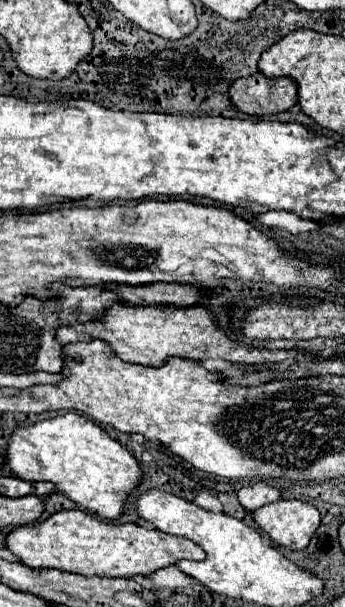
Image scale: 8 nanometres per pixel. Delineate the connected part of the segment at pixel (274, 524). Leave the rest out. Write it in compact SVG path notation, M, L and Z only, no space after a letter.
M275 501L275 503L269 503L269 505L263 505L259 509L259 517L253 517L253 519L259 519L259 527L281 547L289 547L289 549L305 549L313 537L313 533L317 531L319 523L321 523L321 515L319 511L311 505L311 503L305 503L305 501Z

